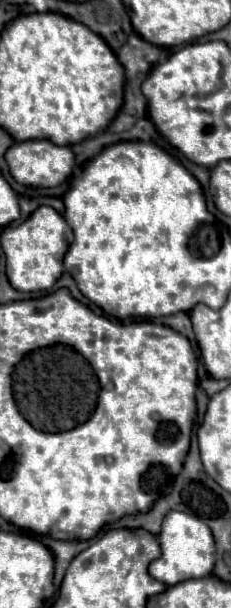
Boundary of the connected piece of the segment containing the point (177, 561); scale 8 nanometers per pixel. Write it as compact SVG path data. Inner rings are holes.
M169 511L163 519L163 529L157 535L161 545L161 557L149 565L149 575L163 585L171 587L187 579L207 577L215 565L215 541L211 529L197 517L181 511Z

